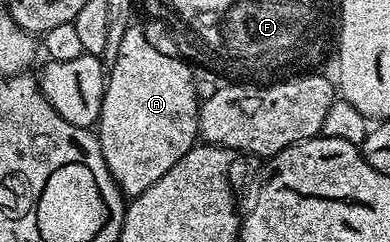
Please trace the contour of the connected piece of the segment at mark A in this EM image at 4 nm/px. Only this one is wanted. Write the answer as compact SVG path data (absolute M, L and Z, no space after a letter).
M131 24L128 32L124 32L124 40L120 40L120 52L116 52L116 60L108 70L96 133L110 174L127 199L140 196L140 192L152 188L152 184L156 184L156 180L160 180L160 176L164 176L164 172L168 172L172 164L176 164L176 160L183 158L200 138L200 94L198 98L197 92L194 91L191 67L181 57L170 54L165 54L160 47L153 46L149 36L138 24Z

